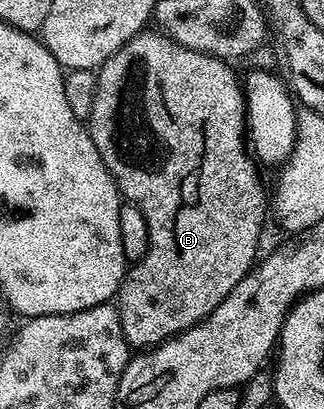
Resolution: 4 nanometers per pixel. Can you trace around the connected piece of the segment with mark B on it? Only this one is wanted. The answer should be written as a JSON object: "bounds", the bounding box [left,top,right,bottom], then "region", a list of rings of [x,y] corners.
{"bounds":[85,30,269,349],"region":[[[144,30],[132,36],[130,40],[126,40],[98,69],[99,77],[95,80],[95,93],[91,96],[91,113],[85,116],[85,127],[93,138],[93,146],[97,146],[97,154],[101,154],[101,162],[105,162],[113,182],[118,186],[120,197],[128,204],[135,204],[137,210],[145,214],[145,226],[149,226],[149,250],[145,258],[128,267],[117,293],[121,330],[132,349],[153,348],[156,344],[162,344],[164,340],[170,340],[172,336],[181,334],[192,328],[194,324],[202,322],[231,293],[233,286],[237,286],[237,282],[247,277],[247,273],[255,267],[257,257],[260,255],[259,239],[263,236],[263,219],[269,216],[269,192],[259,185],[258,170],[260,169],[245,139],[249,132],[245,88],[240,77],[238,80],[231,68],[234,67],[228,61],[179,45],[177,41],[171,40],[159,30]]]}

